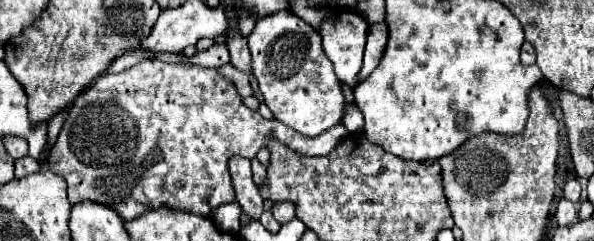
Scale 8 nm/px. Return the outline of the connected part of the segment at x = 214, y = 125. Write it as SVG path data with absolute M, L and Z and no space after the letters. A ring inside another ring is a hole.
M145 60L145 62L141 62L141 64L137 64L137 66L129 68L129 70L123 70L121 74L103 74L103 76L99 76L85 92L81 92L81 94L75 98L75 102L73 102L71 108L69 108L67 120L65 120L61 132L59 132L59 138L57 138L55 146L51 148L47 166L49 166L55 174L59 174L59 176L65 178L65 182L67 182L67 196L69 196L69 202L71 202L71 204L77 204L77 202L83 202L83 200L97 202L97 204L103 204L103 206L113 208L125 222L127 222L127 220L135 220L135 218L139 218L141 214L145 214L147 210L155 210L155 208L161 208L161 206L171 208L171 210L181 210L181 212L199 214L199 216L209 216L217 206L235 202L235 190L233 190L233 184L231 184L229 170L227 170L227 162L229 162L227 158L239 154L239 156L245 156L245 158L253 160L253 158L257 156L259 148L263 148L265 142L267 142L269 138L277 138L279 142L283 142L285 146L289 146L289 148L293 148L293 150L299 150L301 154L325 156L325 154L329 154L329 150L333 150L333 146L337 146L337 142L339 142L345 134L347 134L347 130L345 130L341 124L337 124L337 126L325 130L323 134L309 138L309 136L299 134L297 130L293 130L293 128L289 128L289 126L277 122L277 120L265 120L259 112L253 112L253 110L249 110L247 106L243 106L241 96L239 96L237 88L233 86L233 82L227 80L227 78L223 78L223 76L217 72L217 68L201 68L201 66L195 66L195 64L165 64L165 62L161 62L161 60ZM151 176L159 176L159 178L163 180L163 184L165 184L165 186L163 186L163 194L161 194L157 200L149 200L149 198L145 196L145 192L143 192L143 180L145 180L145 178L151 178Z

